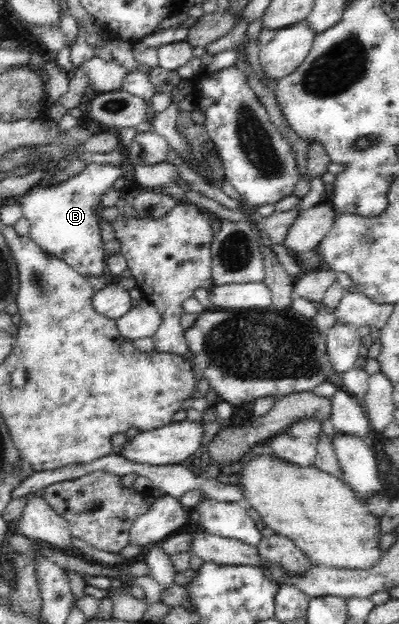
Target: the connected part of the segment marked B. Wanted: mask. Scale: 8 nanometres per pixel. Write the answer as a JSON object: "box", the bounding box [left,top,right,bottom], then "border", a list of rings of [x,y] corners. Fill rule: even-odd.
{"box":[17,164,123,277],"border":[[[89,164],[81,173],[72,176],[68,180],[54,185],[42,186],[35,183],[17,202],[22,207],[24,218],[31,224],[29,237],[39,245],[41,250],[47,254],[64,260],[73,270],[78,271],[84,277],[101,276],[105,274],[105,260],[108,252],[103,247],[103,238],[101,236],[101,196],[113,188],[116,180],[123,176],[121,166],[111,166],[111,164]]]}

